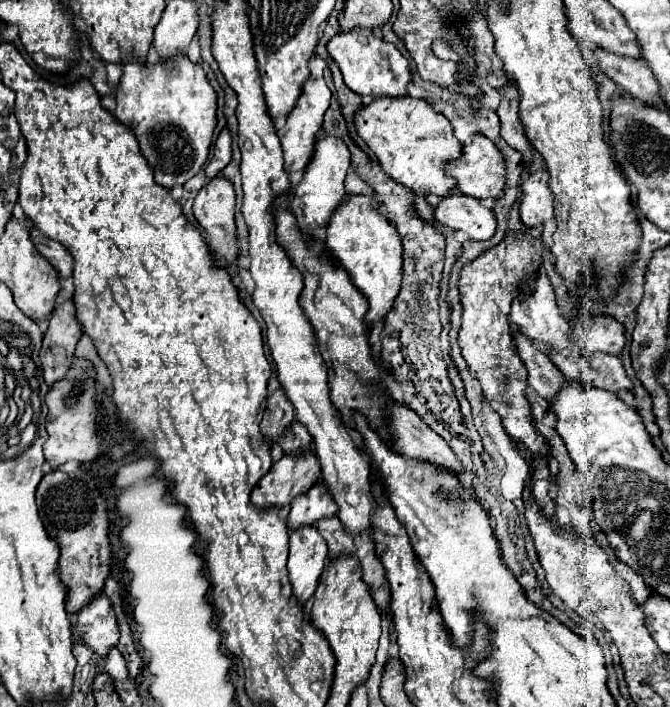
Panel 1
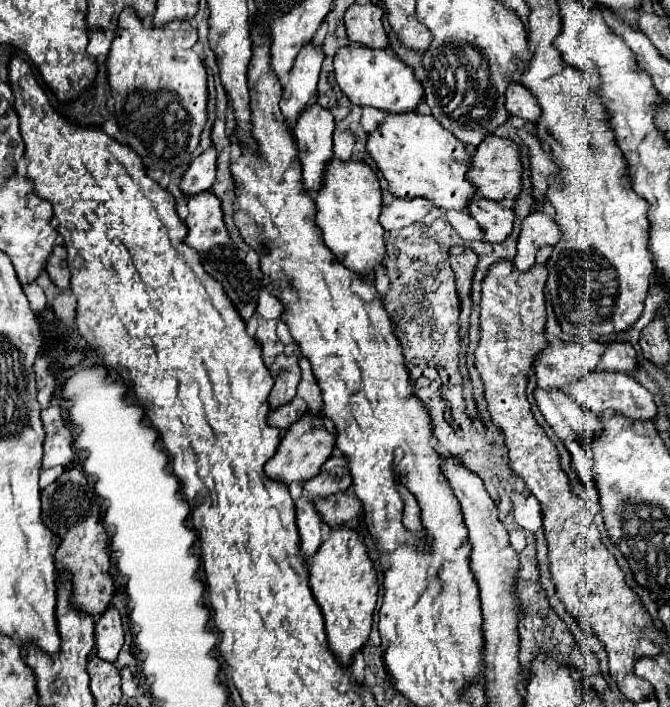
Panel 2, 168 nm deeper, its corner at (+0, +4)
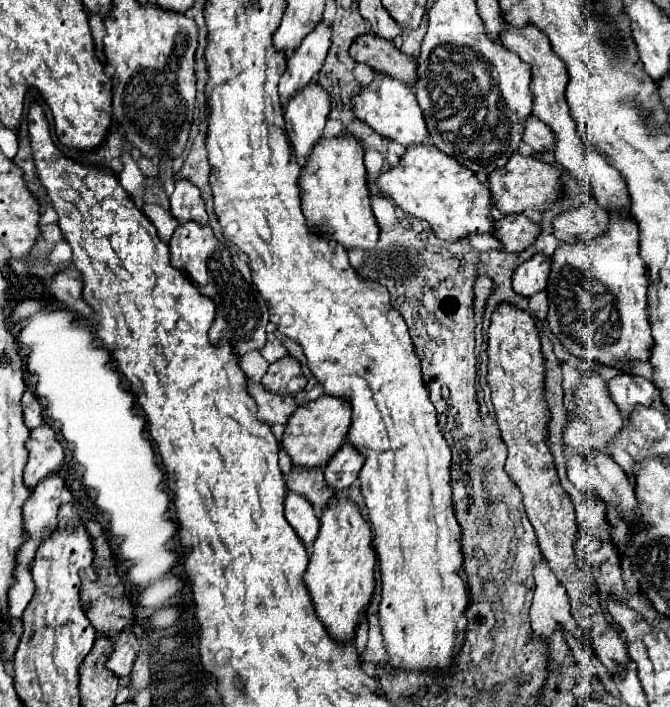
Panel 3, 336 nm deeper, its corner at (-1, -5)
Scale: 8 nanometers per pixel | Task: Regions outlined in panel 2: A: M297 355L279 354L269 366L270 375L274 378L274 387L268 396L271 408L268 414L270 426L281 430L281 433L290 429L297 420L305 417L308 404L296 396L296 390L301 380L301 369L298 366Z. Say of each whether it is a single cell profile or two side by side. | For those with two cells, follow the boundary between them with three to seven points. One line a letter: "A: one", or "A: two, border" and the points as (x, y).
A: two, border (296, 396), (278, 409), (271, 411)

